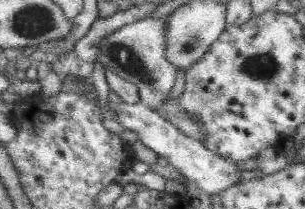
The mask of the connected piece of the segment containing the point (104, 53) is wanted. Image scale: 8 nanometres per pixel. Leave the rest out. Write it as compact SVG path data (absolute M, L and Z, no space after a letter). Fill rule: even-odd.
M146 18L123 26L121 30L109 34L99 44L99 63L104 67L113 69L113 73L122 79L135 83L140 89L141 102L149 108L161 112L171 123L175 123L185 135L203 142L206 131L204 125L194 120L188 111L181 107L179 98L173 100L173 87L178 69L165 55L165 36L167 36L167 23L165 19Z

